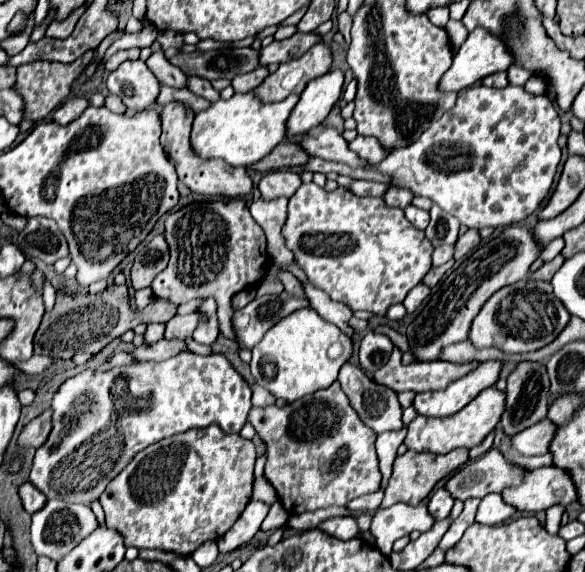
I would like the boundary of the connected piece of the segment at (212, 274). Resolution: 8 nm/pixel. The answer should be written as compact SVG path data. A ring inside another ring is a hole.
M243 198L191 202L165 218L165 240L169 244L171 260L169 266L151 282L155 298L163 298L179 306L187 304L191 298L213 296L219 304L221 334L235 340L235 330L231 328L235 308L231 300L237 292L259 284L263 270L269 268L265 236L259 224L251 220L247 202Z

